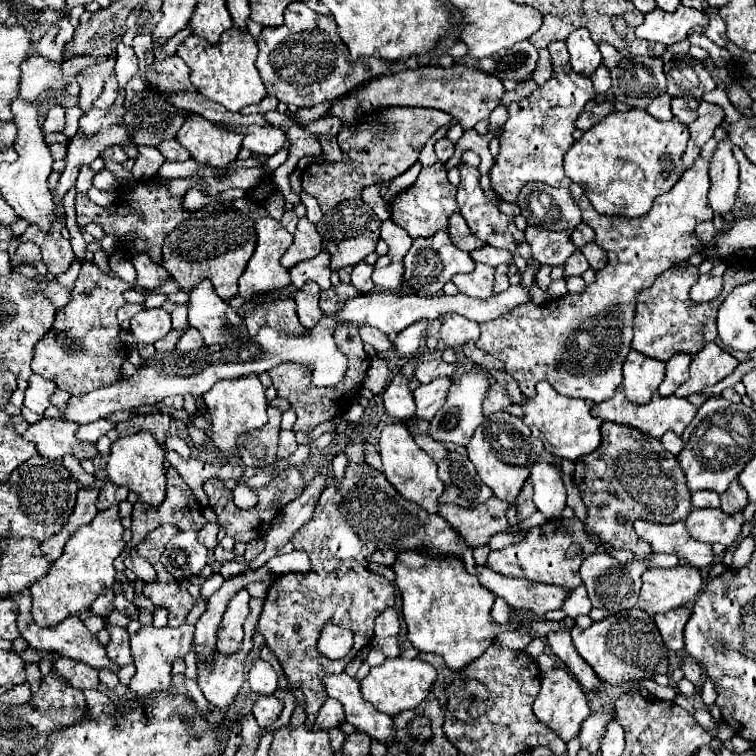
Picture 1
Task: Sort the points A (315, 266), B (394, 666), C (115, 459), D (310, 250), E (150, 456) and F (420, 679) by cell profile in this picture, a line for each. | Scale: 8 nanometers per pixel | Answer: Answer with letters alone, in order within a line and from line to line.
A
B F
C E
D

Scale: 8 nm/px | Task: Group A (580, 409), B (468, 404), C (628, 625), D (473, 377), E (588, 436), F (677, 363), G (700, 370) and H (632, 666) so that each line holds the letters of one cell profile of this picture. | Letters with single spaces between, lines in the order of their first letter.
A E
B D
C H
F
G

